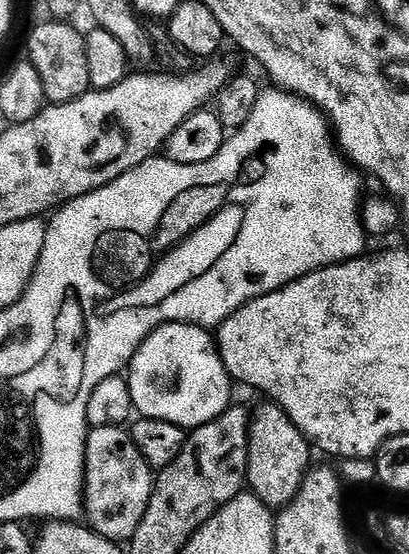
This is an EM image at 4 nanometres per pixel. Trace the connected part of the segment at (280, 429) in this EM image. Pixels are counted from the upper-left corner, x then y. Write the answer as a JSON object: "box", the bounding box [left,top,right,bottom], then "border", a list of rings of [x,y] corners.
{"box":[246,401,312,509],"border":[[[263,401],[251,415],[249,429],[249,461],[247,462],[246,486],[250,494],[272,509],[282,509],[295,500],[295,494],[301,489],[303,478],[312,466],[312,444],[307,436],[293,425],[278,403]]]}

